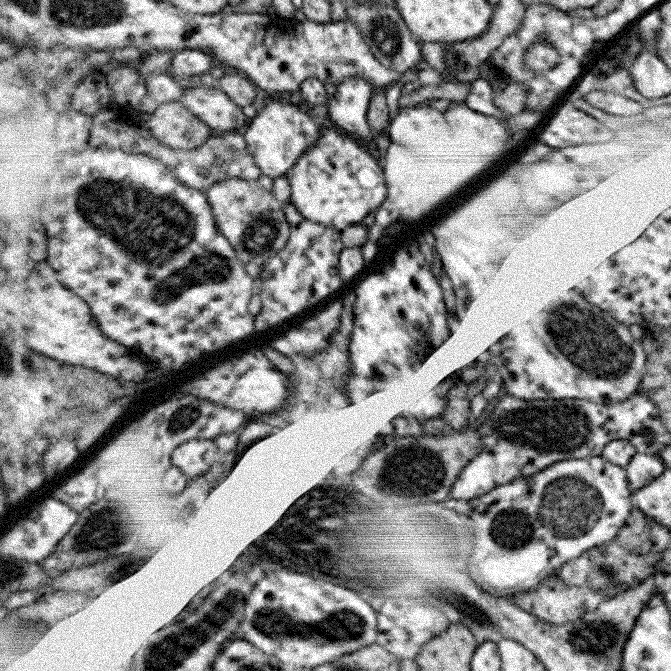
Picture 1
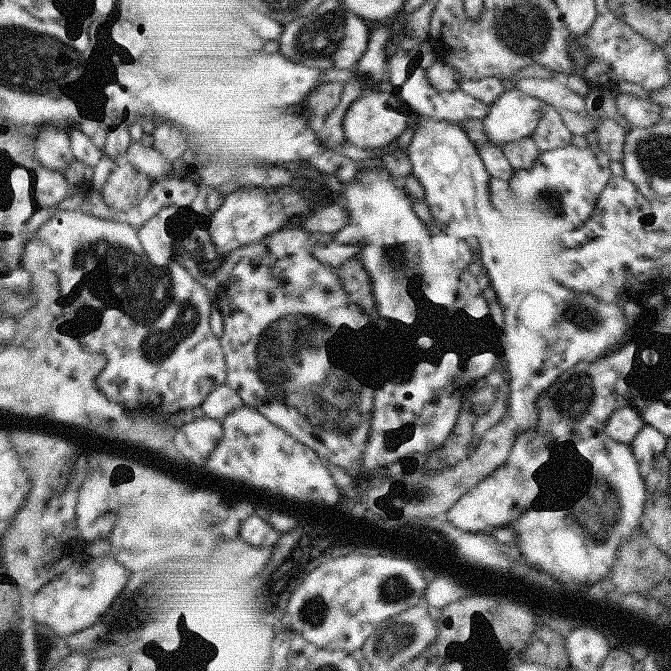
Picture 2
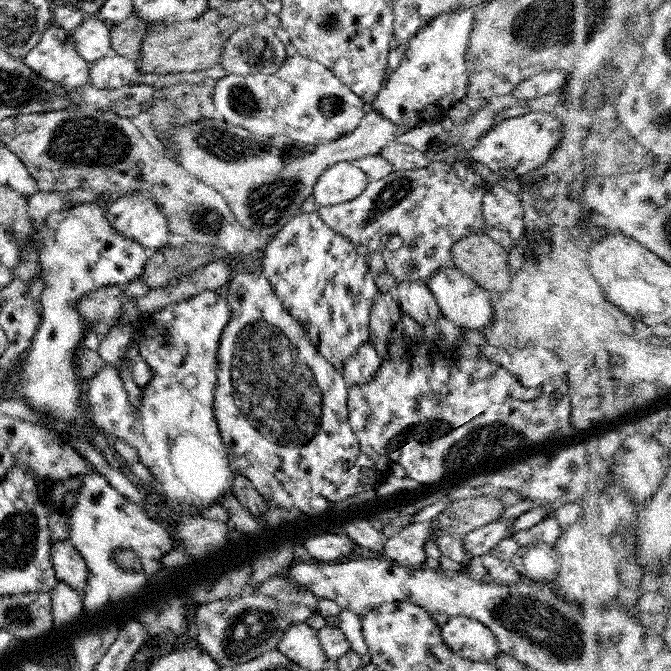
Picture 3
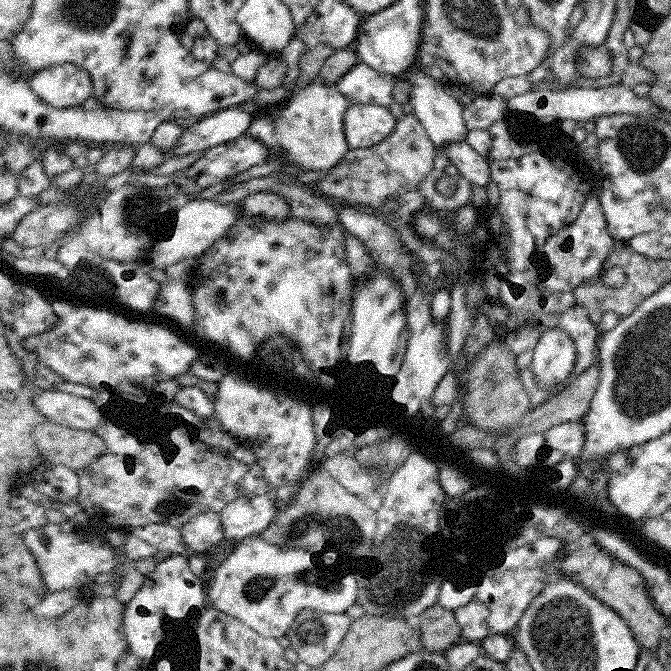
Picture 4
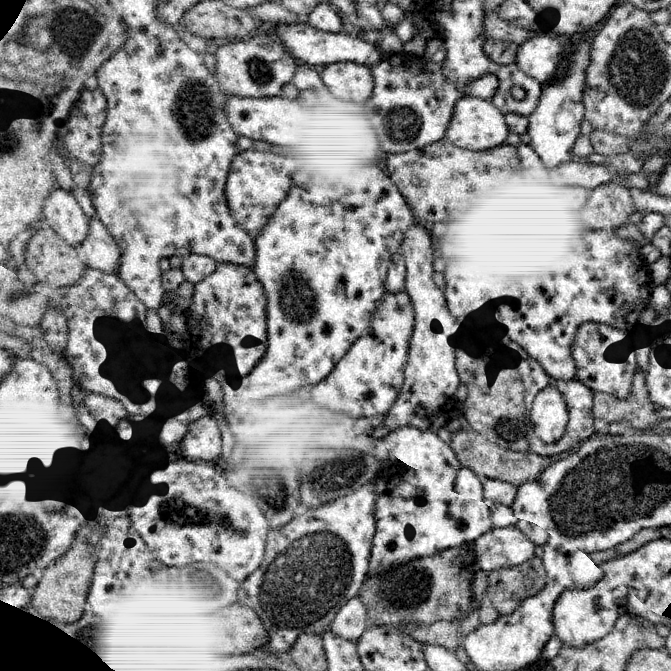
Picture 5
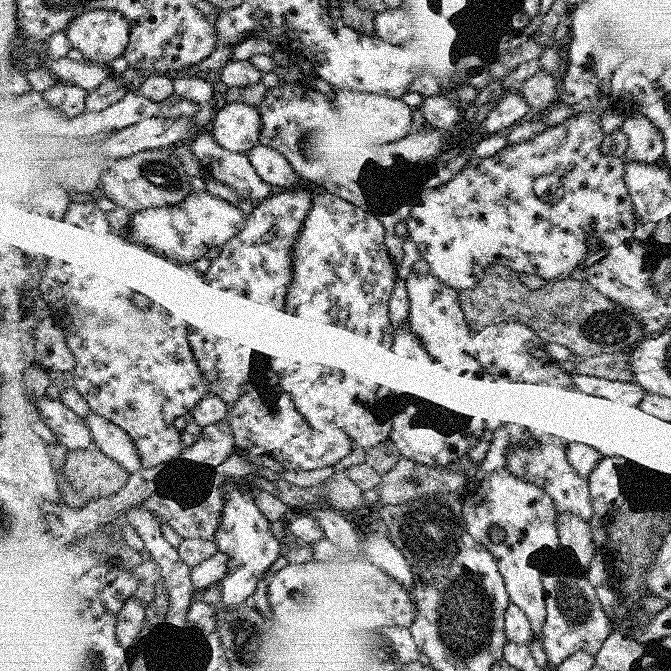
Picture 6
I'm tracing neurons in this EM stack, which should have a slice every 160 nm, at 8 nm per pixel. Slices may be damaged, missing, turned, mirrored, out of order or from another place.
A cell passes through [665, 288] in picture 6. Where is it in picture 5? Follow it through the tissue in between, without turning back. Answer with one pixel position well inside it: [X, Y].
[638, 412]

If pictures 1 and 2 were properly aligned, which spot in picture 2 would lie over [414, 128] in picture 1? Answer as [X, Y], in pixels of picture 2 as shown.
[376, 111]

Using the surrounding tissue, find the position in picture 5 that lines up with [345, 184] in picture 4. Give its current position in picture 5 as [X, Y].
[424, 169]

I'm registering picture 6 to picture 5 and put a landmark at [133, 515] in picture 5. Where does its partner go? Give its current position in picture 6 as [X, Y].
[272, 618]

